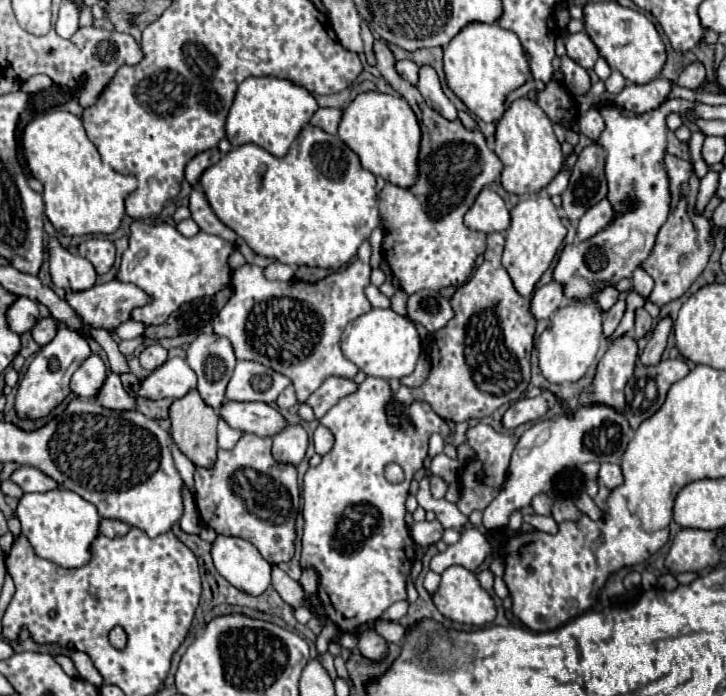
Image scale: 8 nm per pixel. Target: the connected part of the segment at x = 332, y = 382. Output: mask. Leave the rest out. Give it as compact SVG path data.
M328 377L320 389L316 389L310 397L308 397L308 405L312 407L316 419L320 419L334 405L338 403L340 397L354 393L356 391L356 383L350 379L340 379L340 377Z

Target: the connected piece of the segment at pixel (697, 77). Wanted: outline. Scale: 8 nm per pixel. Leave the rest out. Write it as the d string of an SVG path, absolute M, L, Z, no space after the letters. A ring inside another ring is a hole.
M696 61L696 63L692 63L692 65L688 65L684 71L682 71L682 75L678 77L678 85L680 87L686 87L686 89L692 89L692 91L696 91L700 85L702 85L702 81L704 81L704 75L706 75L706 71L704 71L704 65L700 63L700 61Z

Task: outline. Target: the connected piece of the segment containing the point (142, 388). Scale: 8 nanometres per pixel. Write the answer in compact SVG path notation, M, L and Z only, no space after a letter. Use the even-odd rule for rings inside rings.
M172 357L162 367L152 371L150 377L138 381L134 389L140 397L156 401L162 397L180 399L194 387L196 387L196 373L190 369L190 365L184 359Z

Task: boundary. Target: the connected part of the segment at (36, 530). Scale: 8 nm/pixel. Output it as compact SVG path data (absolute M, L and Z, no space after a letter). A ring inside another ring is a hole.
M54 489L46 493L26 493L16 509L24 537L30 541L34 553L60 567L76 569L90 561L90 545L98 535L100 515L96 507L68 489Z

